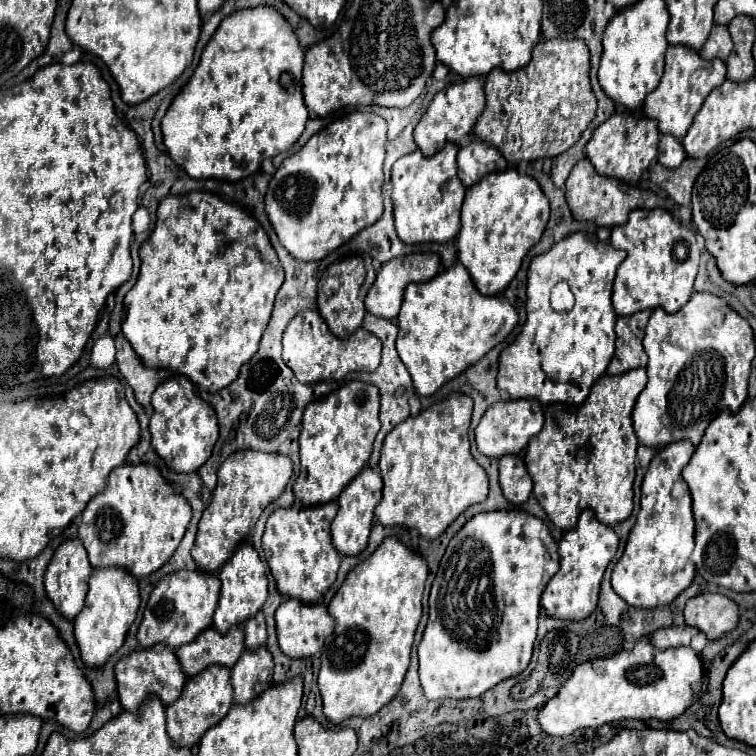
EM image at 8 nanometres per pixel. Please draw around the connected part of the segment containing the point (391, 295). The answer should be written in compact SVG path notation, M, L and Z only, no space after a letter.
M408 254L402 258L394 258L388 260L386 264L382 264L376 282L372 284L368 296L366 296L366 310L378 318L388 318L394 320L400 312L402 306L402 294L406 284L410 282L426 282L430 278L434 278L440 270L440 256L438 254Z

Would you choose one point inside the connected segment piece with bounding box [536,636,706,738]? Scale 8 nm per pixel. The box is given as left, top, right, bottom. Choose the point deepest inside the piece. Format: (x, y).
(643, 683)

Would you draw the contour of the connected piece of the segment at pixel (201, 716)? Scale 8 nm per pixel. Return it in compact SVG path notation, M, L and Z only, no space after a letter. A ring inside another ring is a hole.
M210 666L202 670L198 676L192 676L186 680L184 690L178 700L166 706L166 726L168 726L168 736L176 746L194 746L200 742L202 734L220 722L230 706L234 704L232 698L232 684L230 684L230 670L222 666Z

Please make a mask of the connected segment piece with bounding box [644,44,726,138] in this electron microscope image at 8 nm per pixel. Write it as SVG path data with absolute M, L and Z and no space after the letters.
M668 46L666 50L666 66L664 76L654 92L650 92L644 100L644 114L648 118L658 120L658 128L662 134L672 134L676 138L684 138L696 112L702 102L726 78L726 64L722 60L702 60L696 50L688 46Z

